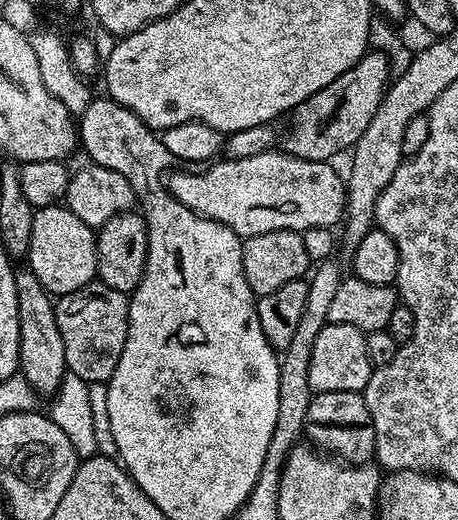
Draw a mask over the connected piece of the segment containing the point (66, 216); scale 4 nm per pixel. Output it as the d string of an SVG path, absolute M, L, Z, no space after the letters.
M64 205L37 208L32 221L28 265L51 296L61 297L86 287L95 282L98 274L95 228L84 225L84 221Z

